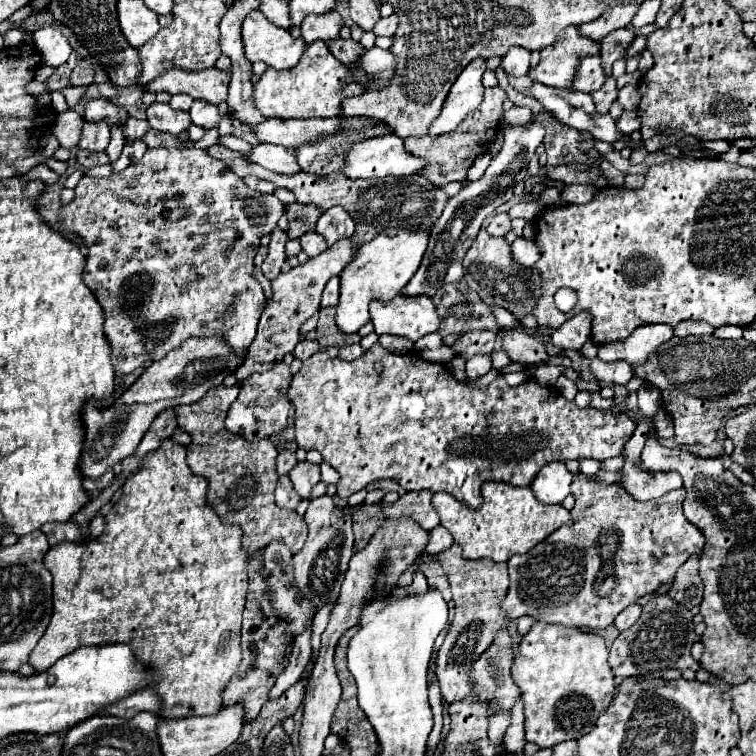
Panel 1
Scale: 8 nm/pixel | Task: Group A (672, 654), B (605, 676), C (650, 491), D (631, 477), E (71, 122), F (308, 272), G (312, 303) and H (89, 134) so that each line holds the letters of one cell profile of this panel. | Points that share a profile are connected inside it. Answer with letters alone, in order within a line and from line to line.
A
B
C D
E
F G
H

